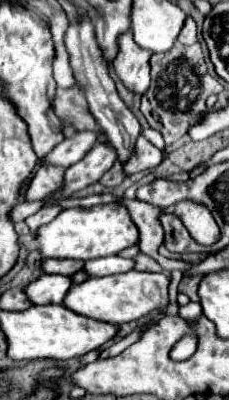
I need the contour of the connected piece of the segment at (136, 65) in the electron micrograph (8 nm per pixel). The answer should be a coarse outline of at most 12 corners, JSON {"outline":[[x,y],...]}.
{"outline":[[119,38],[115,74],[133,94],[149,88],[149,50]]}

